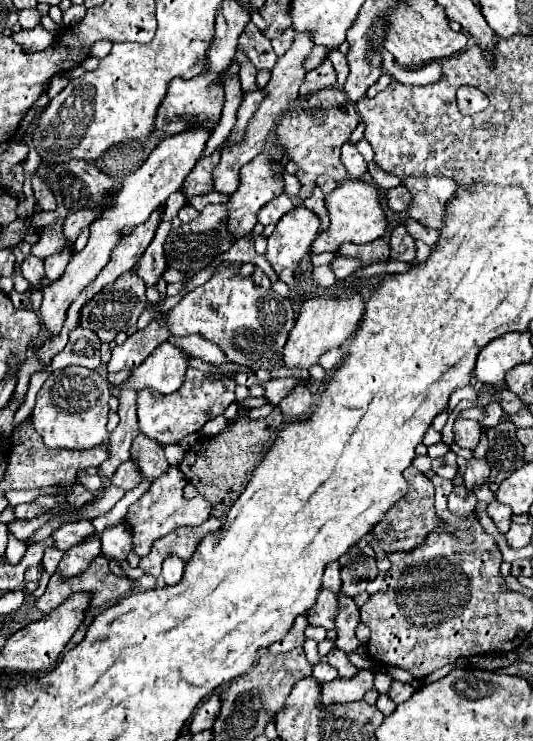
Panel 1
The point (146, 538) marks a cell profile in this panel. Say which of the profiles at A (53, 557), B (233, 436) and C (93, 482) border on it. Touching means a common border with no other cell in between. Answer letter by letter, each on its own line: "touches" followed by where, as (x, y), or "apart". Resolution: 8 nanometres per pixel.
A: apart
B: touches (208, 501)
C: apart

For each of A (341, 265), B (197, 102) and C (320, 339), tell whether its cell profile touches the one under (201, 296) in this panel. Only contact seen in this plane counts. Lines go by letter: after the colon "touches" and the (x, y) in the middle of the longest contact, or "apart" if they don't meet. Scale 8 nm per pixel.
A: apart
B: apart
C: touches (288, 336)

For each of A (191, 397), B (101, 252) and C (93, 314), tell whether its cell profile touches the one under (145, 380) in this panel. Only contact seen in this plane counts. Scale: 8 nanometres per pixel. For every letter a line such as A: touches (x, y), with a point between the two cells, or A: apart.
A: touches (167, 393)
B: apart
C: apart

